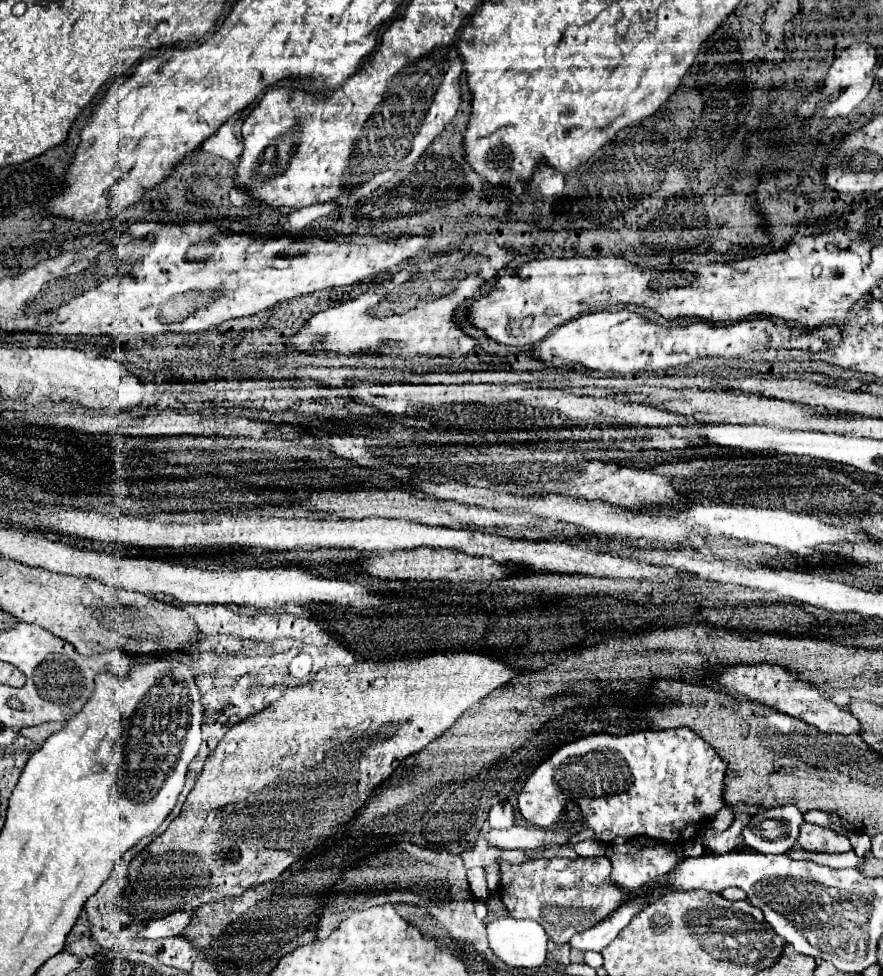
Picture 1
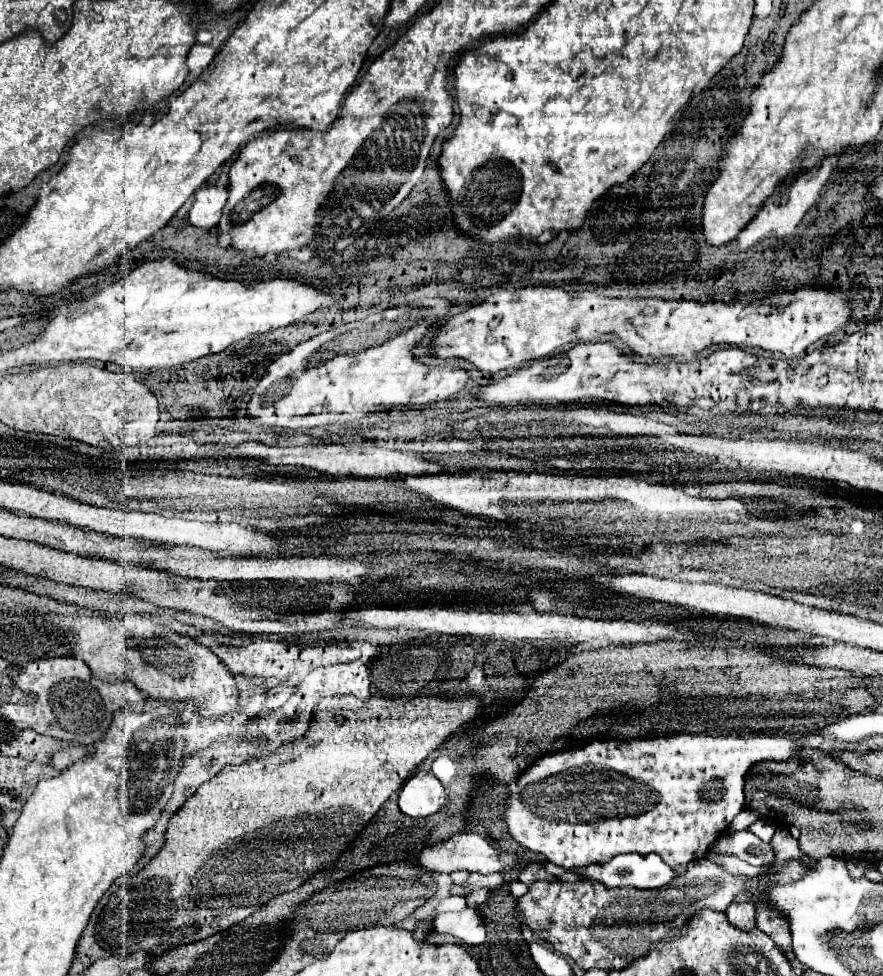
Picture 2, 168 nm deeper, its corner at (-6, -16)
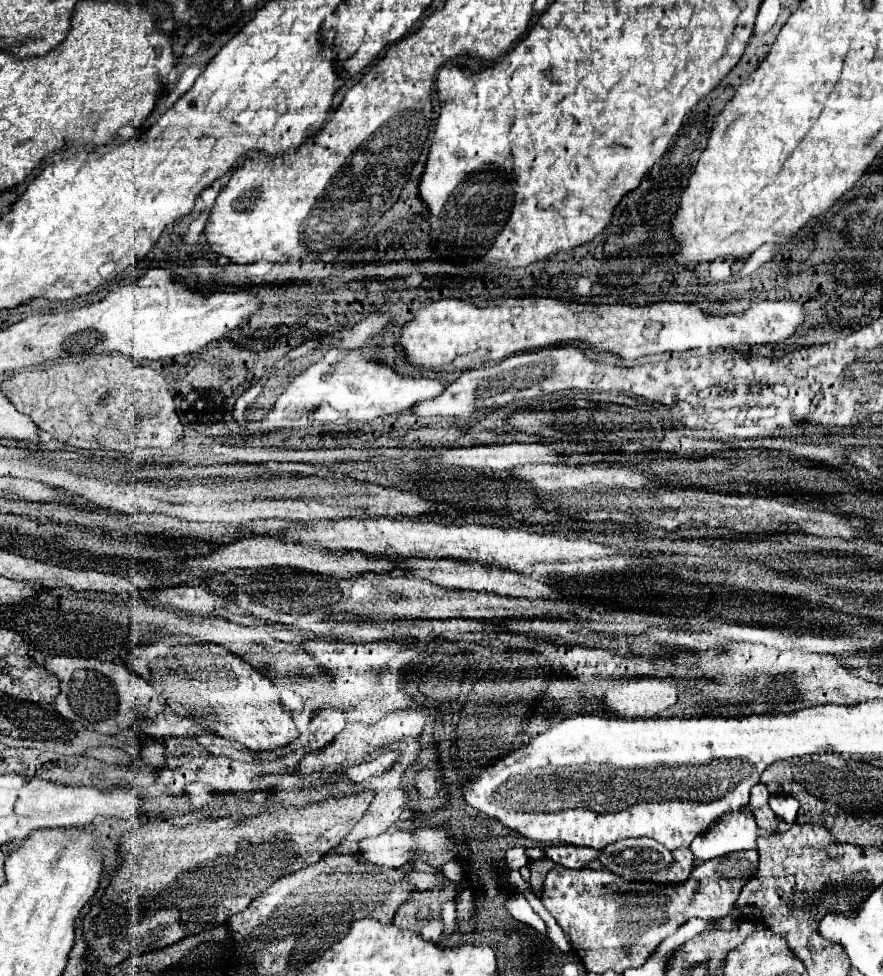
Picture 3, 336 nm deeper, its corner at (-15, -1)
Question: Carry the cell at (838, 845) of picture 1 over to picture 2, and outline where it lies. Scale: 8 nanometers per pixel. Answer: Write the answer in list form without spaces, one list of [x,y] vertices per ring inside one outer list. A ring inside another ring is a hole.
[[[786,828],[776,830],[776,834],[772,836],[772,844],[774,852],[778,852],[778,862],[788,862],[788,860],[800,860],[804,864],[812,862],[812,858],[802,852],[798,840]]]

